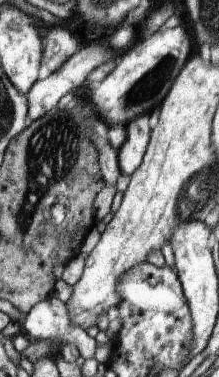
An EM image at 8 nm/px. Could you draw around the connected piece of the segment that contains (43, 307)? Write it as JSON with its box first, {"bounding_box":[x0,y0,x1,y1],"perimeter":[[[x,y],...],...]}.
{"bounding_box":[21,295,96,359],"perimeter":[[[54,295],[34,305],[21,326],[23,333],[32,340],[47,340],[50,337],[62,344],[72,343],[85,359],[94,358],[96,353],[96,339],[80,325],[72,323],[66,304]]]}

